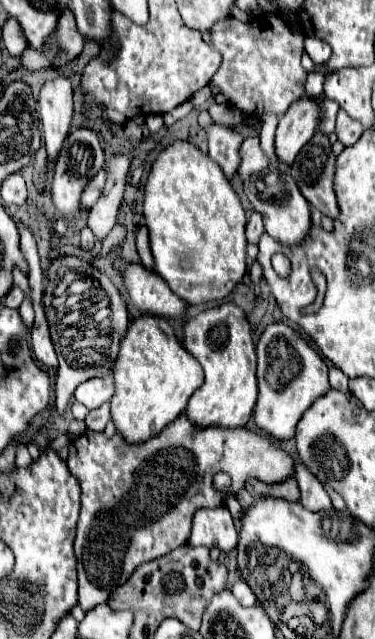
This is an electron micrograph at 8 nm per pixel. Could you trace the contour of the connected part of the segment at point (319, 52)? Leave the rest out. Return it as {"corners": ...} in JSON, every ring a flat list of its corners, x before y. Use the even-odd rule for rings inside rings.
{"corners":[[307,36,305,38,305,52,311,56,311,60,319,66,323,64,323,60,327,60,331,56,331,48,327,48,327,44,315,40,315,36]]}

